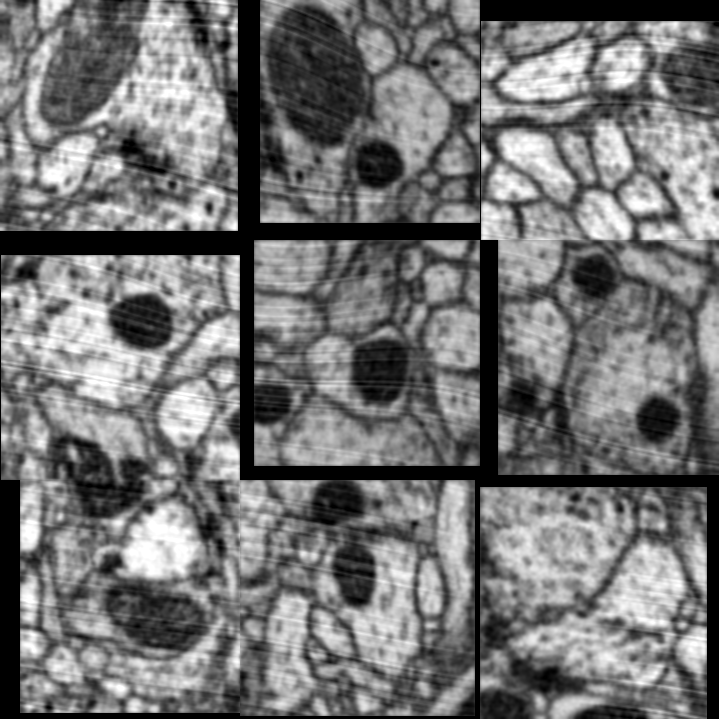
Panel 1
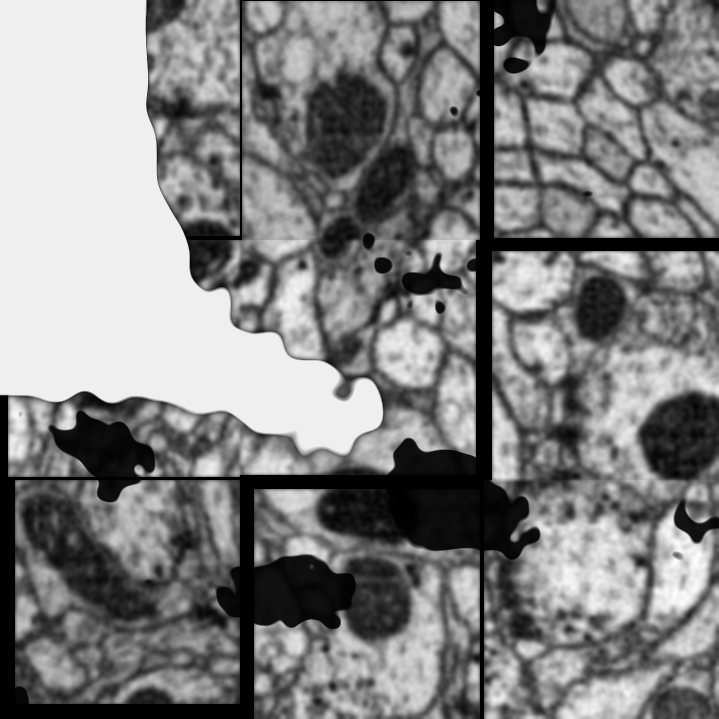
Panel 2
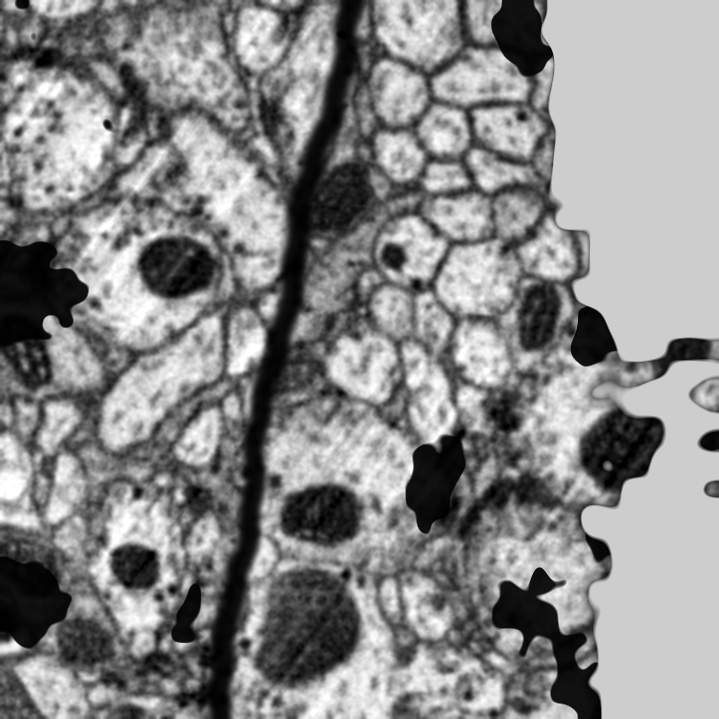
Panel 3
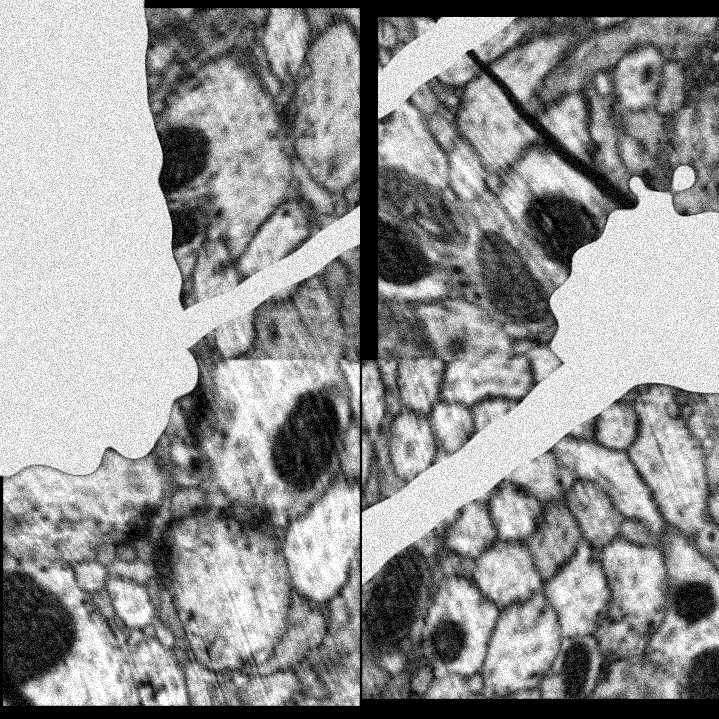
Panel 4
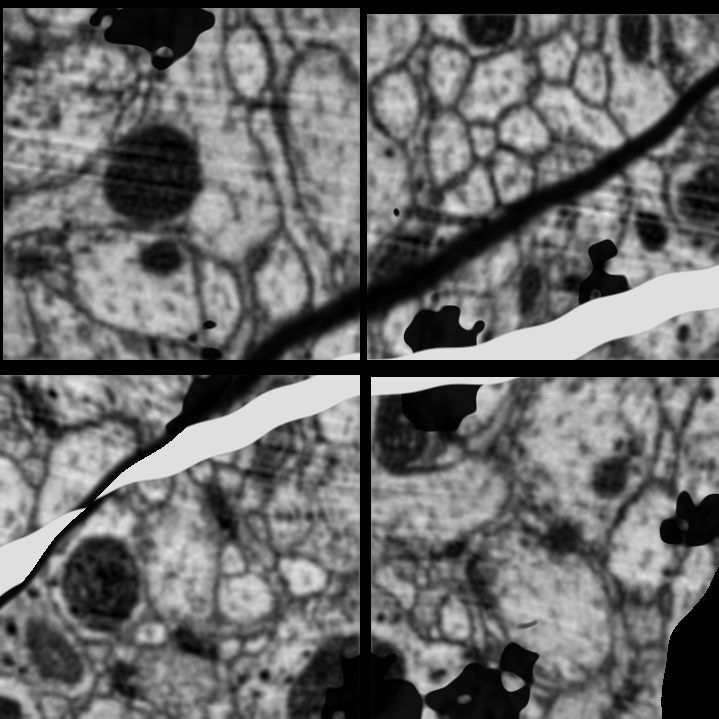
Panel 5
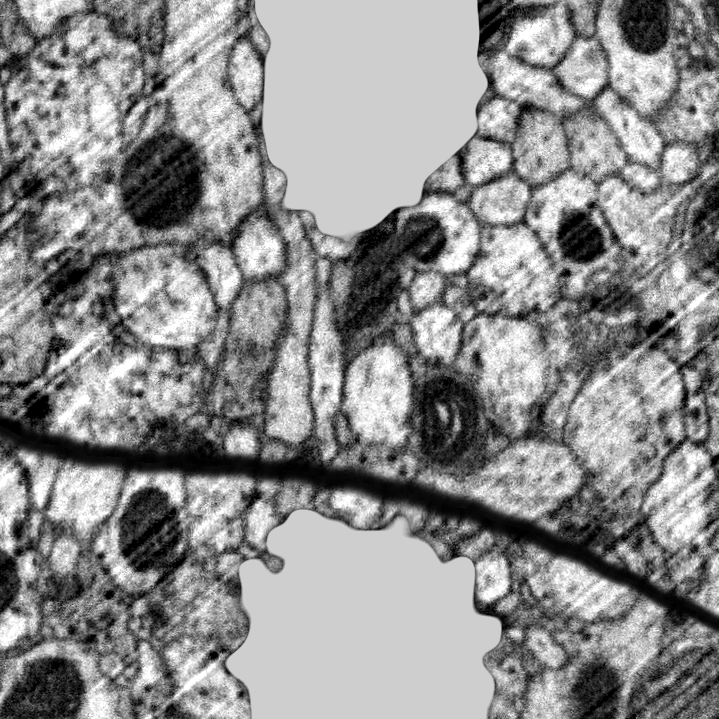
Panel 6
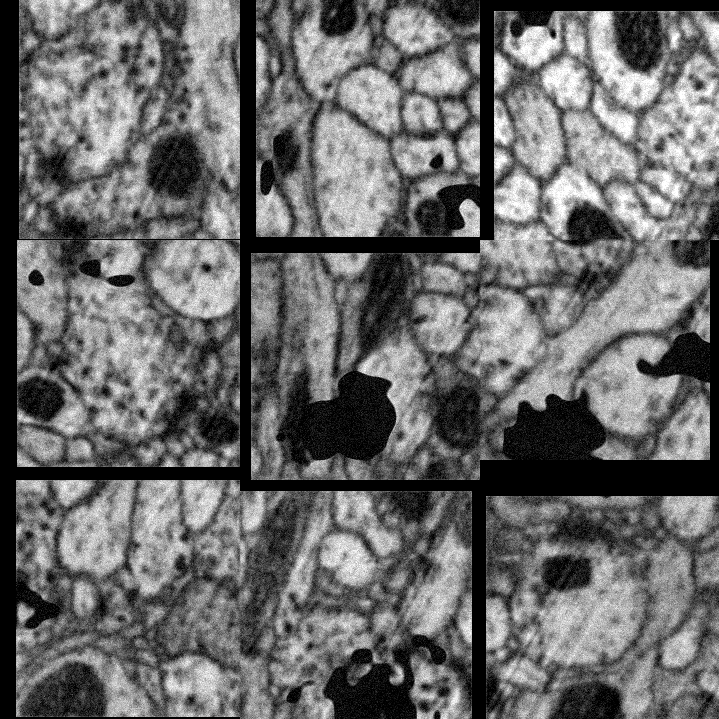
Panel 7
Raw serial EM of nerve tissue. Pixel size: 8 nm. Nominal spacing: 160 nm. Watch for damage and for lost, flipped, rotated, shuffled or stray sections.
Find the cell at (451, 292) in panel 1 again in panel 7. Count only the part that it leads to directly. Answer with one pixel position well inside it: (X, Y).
(438, 277)

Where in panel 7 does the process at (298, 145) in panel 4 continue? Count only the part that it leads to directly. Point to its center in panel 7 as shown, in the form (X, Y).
(357, 185)

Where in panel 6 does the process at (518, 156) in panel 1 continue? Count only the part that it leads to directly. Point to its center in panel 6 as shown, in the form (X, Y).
(499, 119)

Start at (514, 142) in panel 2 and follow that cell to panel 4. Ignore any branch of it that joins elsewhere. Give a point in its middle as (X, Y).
(453, 425)

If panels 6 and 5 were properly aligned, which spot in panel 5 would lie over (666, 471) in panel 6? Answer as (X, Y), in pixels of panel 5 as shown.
(630, 493)

